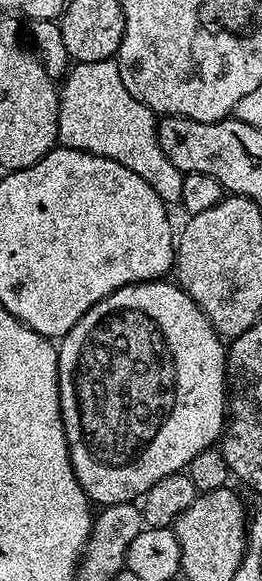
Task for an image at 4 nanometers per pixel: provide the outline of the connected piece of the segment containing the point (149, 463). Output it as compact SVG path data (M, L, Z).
M167 279L150 280L147 284L131 284L119 288L114 294L100 300L78 321L58 344L58 386L60 387L60 413L68 443L68 453L74 474L96 506L126 504L143 497L144 493L162 478L187 469L188 463L202 450L213 447L223 437L228 411L228 381L226 379L226 344L206 314L179 283L167 284Z

